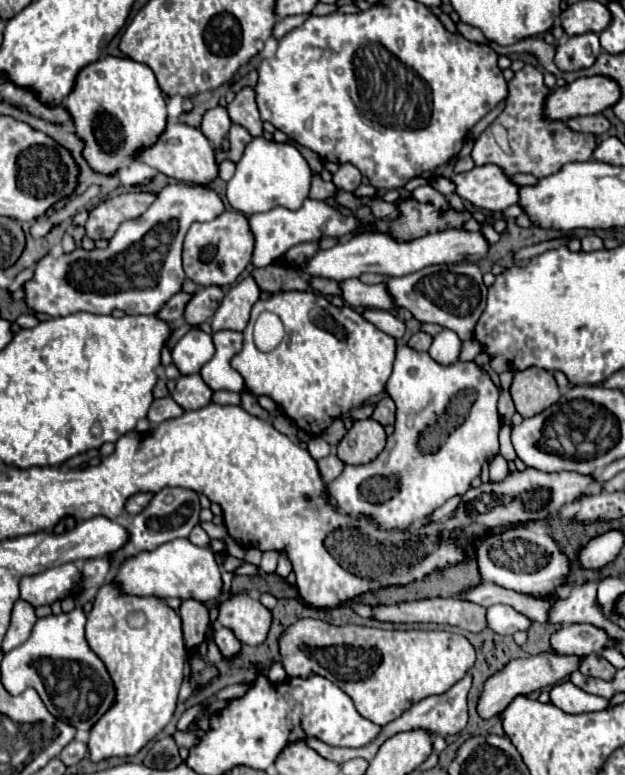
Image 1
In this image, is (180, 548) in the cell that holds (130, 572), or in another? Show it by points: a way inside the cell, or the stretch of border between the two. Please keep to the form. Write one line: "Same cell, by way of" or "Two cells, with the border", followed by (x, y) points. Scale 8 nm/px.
Same cell, by way of (155, 578)

